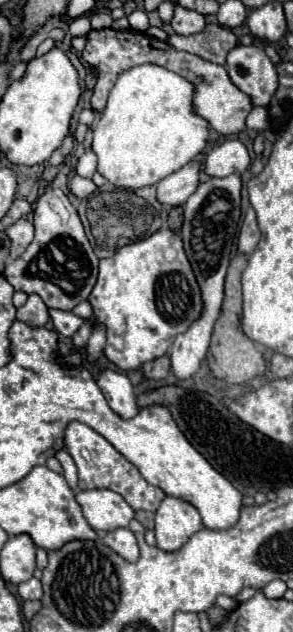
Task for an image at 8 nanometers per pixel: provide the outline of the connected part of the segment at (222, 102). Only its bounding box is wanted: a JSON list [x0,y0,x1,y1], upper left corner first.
[83,28,253,136]

